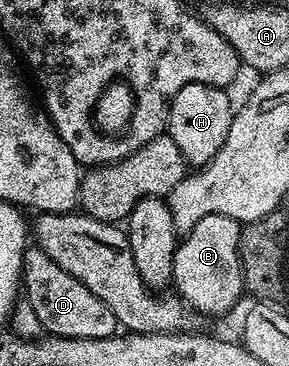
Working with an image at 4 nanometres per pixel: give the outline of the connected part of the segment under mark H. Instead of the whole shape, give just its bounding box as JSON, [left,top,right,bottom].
[167,83,235,164]

